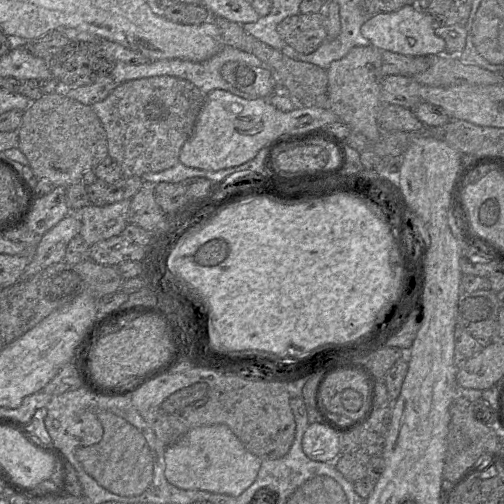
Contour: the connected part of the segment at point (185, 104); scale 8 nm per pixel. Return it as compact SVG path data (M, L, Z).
M152 76L118 84L104 100L91 105L106 131L108 155L118 163L123 177L141 177L175 166L206 95L188 80Z

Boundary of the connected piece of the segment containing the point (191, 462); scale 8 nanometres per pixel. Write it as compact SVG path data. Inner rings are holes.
M225 424L190 429L177 442L166 446L164 473L178 488L239 496L256 479L262 459L250 452Z

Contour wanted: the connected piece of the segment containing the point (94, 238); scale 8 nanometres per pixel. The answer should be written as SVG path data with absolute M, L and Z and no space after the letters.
M122 200L104 206L90 204L71 213L76 213L81 221L79 235L92 246L99 241L122 234L128 224L129 207L130 200Z

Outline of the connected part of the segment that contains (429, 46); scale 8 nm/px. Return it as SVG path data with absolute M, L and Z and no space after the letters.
M415 4L406 5L394 12L379 13L360 28L361 34L380 51L390 51L405 56L442 55L446 53L444 39L435 34L434 20Z

